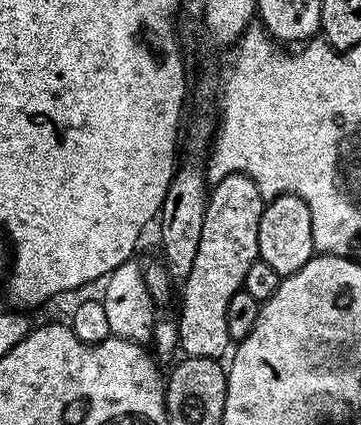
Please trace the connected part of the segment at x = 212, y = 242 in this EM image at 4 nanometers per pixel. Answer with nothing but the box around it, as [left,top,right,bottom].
[178,176,265,358]

